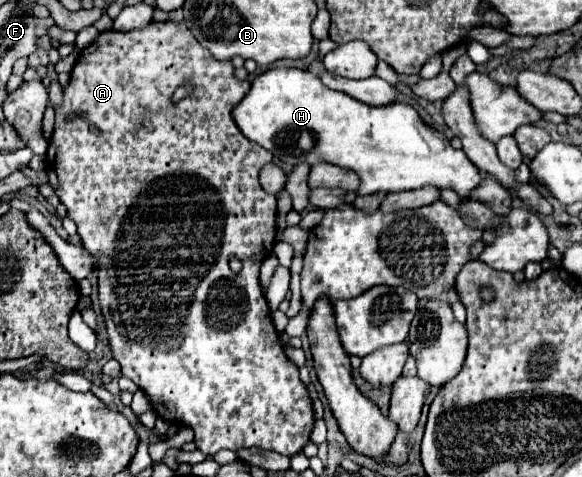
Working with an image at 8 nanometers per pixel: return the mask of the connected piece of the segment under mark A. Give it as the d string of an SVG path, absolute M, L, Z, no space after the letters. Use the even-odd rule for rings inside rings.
M150 22L148 26L130 32L100 32L98 38L82 50L76 66L70 72L70 84L64 88L64 104L56 110L56 128L46 152L46 172L50 176L50 184L56 190L56 196L68 210L68 218L74 220L78 226L82 248L88 250L96 260L98 298L112 356L120 362L122 376L130 378L148 396L152 412L168 424L192 428L196 434L196 446L206 456L214 456L218 450L224 448L242 450L252 446L274 450L284 456L294 456L310 440L314 410L308 390L298 378L298 366L290 362L284 354L284 346L272 324L270 310L264 302L264 294L258 282L262 260L264 256L268 256L270 250L274 250L276 242L276 196L268 194L258 180L262 166L272 162L272 152L268 152L260 144L250 142L232 118L234 106L248 92L250 82L236 78L232 62L216 60L206 48L198 44L184 22ZM186 84L192 84L192 92L180 102L172 104L172 94ZM78 112L86 112L86 116L70 118ZM230 256L240 258L240 272L232 272Z

